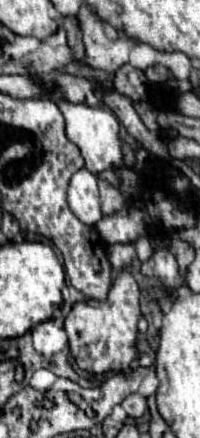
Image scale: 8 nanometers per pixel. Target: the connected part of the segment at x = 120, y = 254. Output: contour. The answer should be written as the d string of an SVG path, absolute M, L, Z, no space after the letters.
M112 244L112 246L108 246L108 254L110 254L112 268L120 270L120 268L132 264L132 260L136 258L136 248L132 244Z

